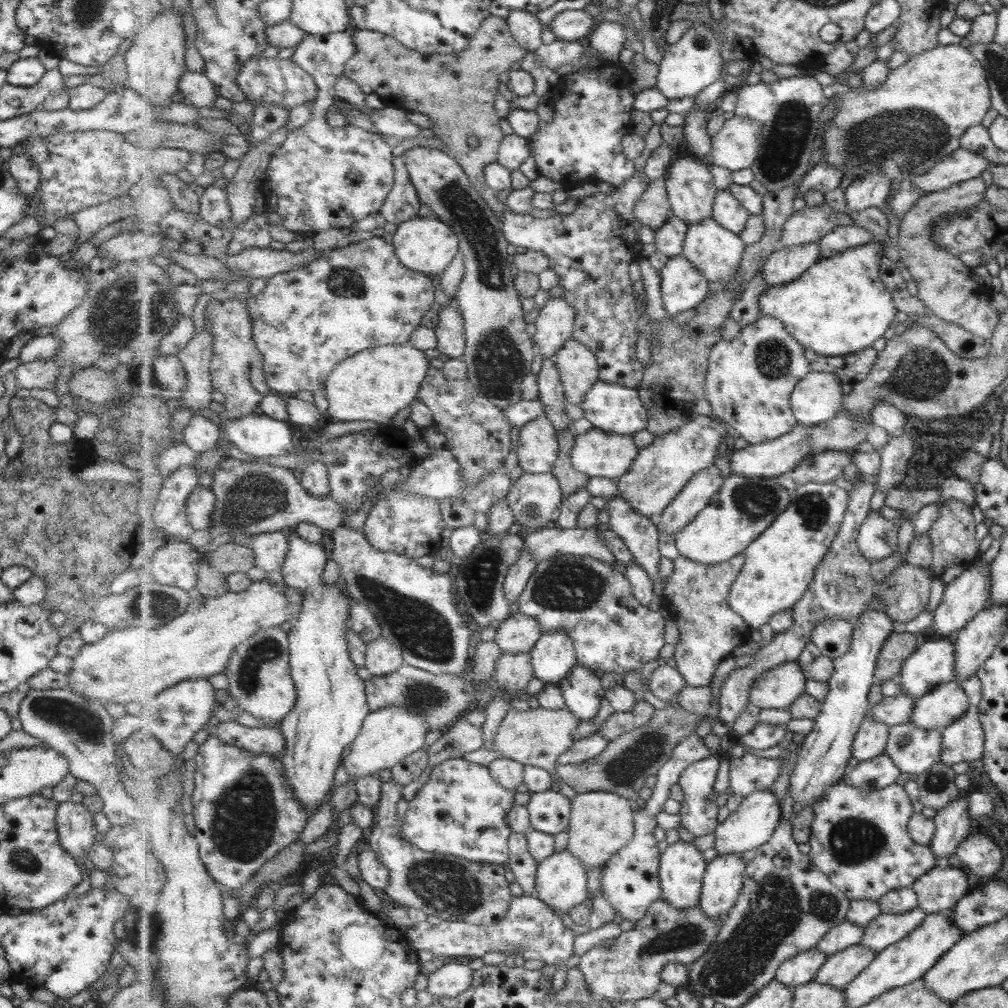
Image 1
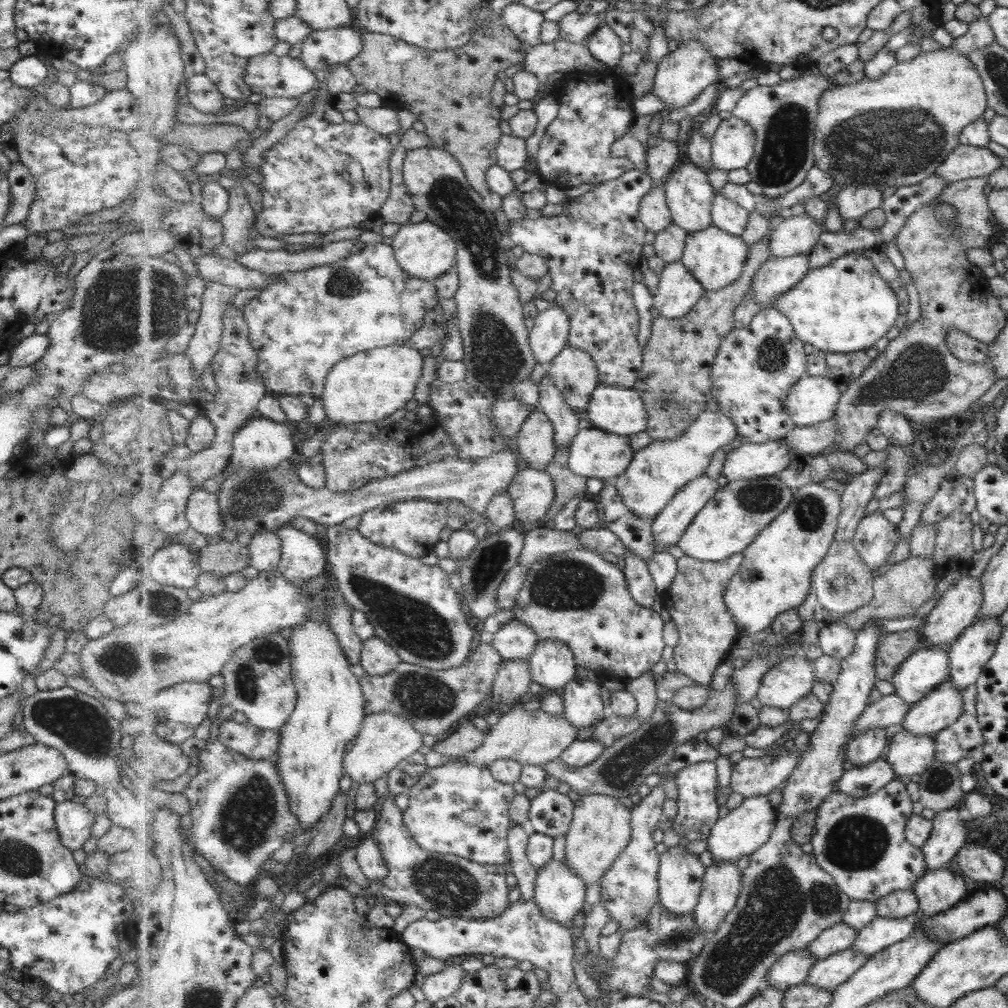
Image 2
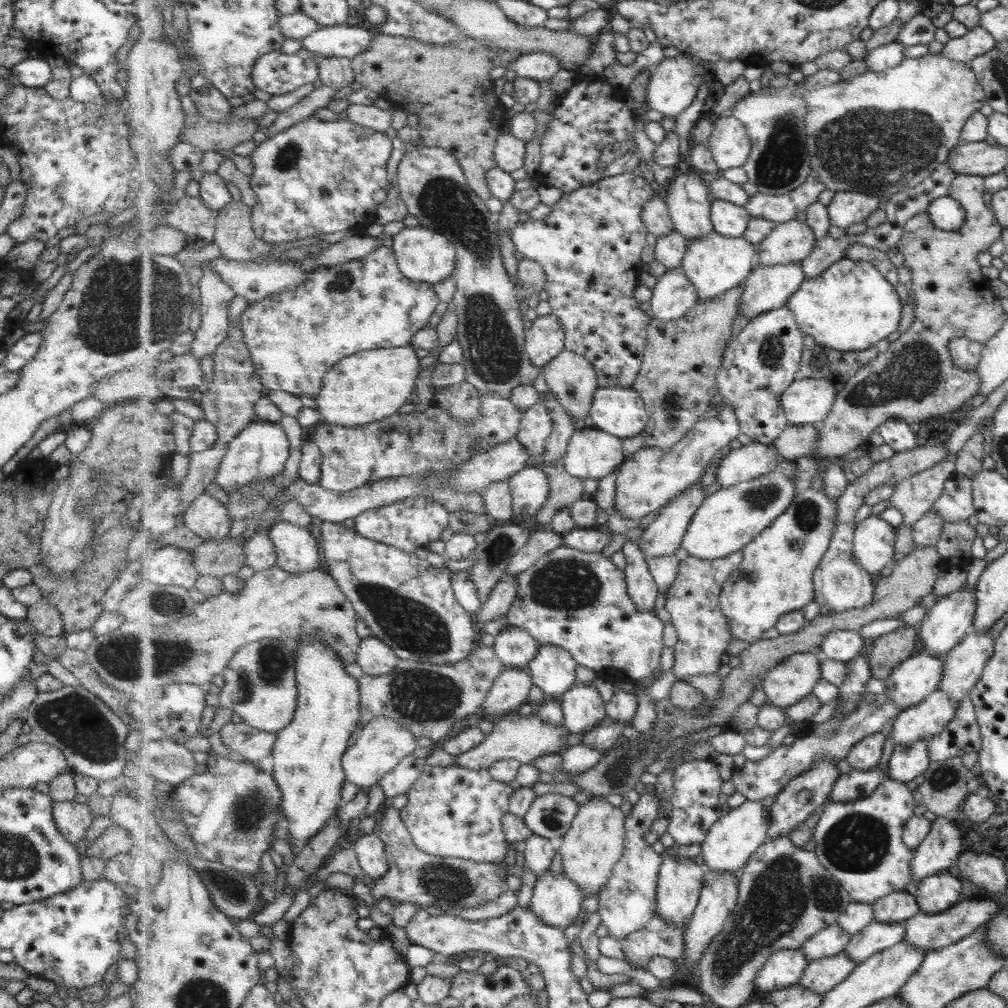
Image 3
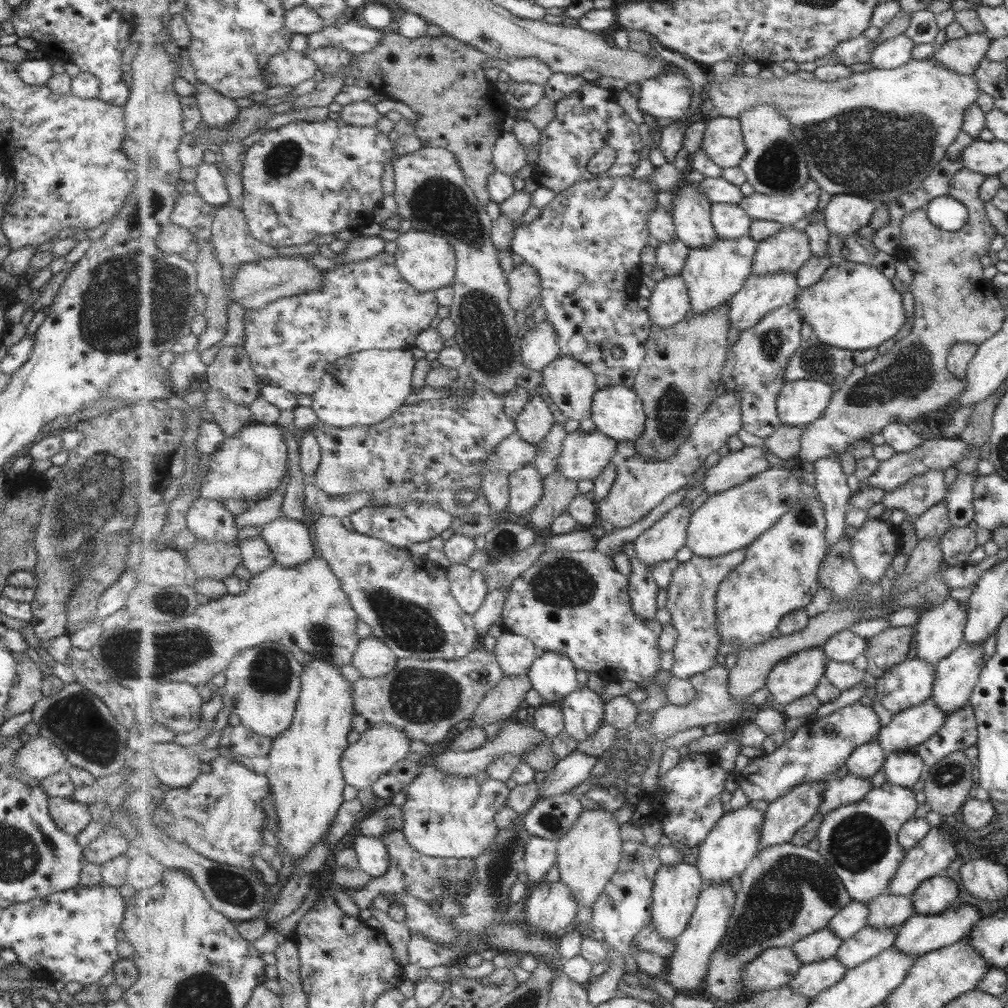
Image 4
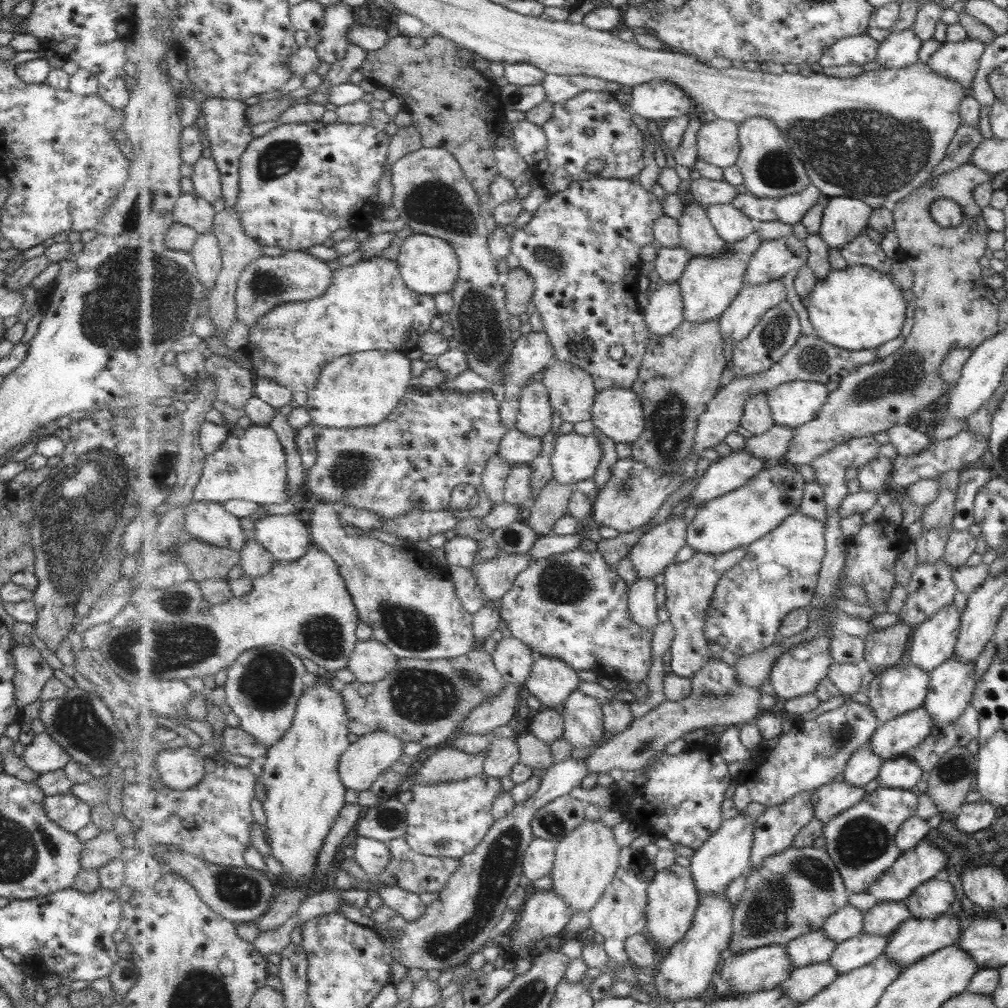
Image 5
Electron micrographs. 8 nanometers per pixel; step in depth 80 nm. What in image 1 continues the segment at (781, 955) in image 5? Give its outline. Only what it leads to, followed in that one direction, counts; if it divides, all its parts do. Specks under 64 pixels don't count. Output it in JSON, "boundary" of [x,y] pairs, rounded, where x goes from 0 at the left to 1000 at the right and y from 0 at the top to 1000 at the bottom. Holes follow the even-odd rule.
{"boundary":[[[812,940],[794,945],[775,956],[770,971],[786,981],[807,974],[814,959],[820,955],[820,950]]]}

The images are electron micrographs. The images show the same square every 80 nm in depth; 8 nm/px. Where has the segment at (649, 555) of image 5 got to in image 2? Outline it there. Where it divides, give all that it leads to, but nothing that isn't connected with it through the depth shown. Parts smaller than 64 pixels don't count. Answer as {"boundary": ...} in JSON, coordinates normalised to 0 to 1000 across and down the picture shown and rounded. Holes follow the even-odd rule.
{"boundary":[[[698,471],[688,476],[665,496],[648,517],[653,548],[662,547],[664,541],[670,541],[676,536],[688,515],[713,486],[710,476]]]}

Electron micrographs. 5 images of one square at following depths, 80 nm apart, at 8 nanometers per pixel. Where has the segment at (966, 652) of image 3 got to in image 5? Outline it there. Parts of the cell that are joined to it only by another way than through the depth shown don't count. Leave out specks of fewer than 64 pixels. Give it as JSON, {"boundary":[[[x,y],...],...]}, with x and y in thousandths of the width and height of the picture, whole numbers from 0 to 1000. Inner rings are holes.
{"boundary":[[[947,650],[938,654],[921,667],[924,677],[917,700],[925,710],[927,720],[945,716],[962,698],[965,675],[965,656],[952,656]]]}

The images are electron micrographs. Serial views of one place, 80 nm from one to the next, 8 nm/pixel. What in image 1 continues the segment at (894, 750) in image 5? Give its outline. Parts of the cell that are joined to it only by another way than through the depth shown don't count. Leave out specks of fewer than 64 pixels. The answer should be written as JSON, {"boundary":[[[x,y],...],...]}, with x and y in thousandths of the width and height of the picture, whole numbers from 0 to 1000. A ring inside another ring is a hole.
{"boundary":[[[952,678],[929,679],[918,690],[908,694],[904,715],[916,724],[933,724],[957,706],[959,693]]]}

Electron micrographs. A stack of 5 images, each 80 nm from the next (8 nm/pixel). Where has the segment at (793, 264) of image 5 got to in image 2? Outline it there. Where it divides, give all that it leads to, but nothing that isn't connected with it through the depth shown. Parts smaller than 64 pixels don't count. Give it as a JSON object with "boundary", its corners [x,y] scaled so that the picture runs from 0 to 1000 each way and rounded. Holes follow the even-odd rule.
{"boundary":[[[800,208],[790,214],[781,213],[765,231],[765,255],[782,255],[803,252],[813,234],[819,230]]]}

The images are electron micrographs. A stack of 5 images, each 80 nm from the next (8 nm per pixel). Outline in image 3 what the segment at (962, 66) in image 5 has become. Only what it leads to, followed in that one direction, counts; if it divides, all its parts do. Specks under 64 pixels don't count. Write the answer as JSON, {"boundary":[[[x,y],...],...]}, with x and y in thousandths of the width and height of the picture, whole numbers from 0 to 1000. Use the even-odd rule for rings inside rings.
{"boundary":[[[967,25],[965,28],[958,29],[956,35],[940,39],[935,45],[932,55],[959,64],[963,58],[983,50],[987,44],[988,42],[977,29]]]}

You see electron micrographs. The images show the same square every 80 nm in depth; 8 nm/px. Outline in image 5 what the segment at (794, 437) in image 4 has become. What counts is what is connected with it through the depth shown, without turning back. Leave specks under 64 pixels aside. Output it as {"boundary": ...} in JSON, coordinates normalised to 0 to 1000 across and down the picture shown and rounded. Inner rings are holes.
{"boundary":[[[769,421],[764,428],[741,436],[739,446],[757,456],[765,454],[778,458],[787,436],[788,425]]]}

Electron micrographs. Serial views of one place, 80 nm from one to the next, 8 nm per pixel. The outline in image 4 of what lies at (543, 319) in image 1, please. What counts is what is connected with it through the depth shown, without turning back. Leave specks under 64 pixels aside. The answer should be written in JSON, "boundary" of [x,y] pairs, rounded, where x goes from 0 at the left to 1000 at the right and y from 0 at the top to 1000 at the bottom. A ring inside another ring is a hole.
{"boundary":[[[545,318],[529,322],[517,337],[517,355],[525,367],[537,369],[556,352],[555,335]]]}

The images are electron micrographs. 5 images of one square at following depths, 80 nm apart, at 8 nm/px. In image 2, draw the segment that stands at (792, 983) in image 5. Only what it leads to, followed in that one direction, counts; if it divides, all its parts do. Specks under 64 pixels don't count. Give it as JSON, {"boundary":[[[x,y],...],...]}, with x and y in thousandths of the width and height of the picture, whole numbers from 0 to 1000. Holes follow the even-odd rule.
{"boundary":[[[844,940],[811,952],[800,974],[810,979],[819,980],[826,985],[852,961],[858,959],[862,951],[854,945]]]}

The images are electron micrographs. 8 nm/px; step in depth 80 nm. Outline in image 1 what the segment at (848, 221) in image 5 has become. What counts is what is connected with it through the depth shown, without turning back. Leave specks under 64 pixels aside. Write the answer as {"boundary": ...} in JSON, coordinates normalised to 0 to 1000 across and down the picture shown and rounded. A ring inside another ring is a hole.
{"boundary":[[[874,170],[862,171],[855,178],[848,179],[837,189],[840,212],[844,212],[846,209],[858,209],[864,205],[875,206],[878,203],[878,198],[884,192],[884,181],[885,179]]]}

